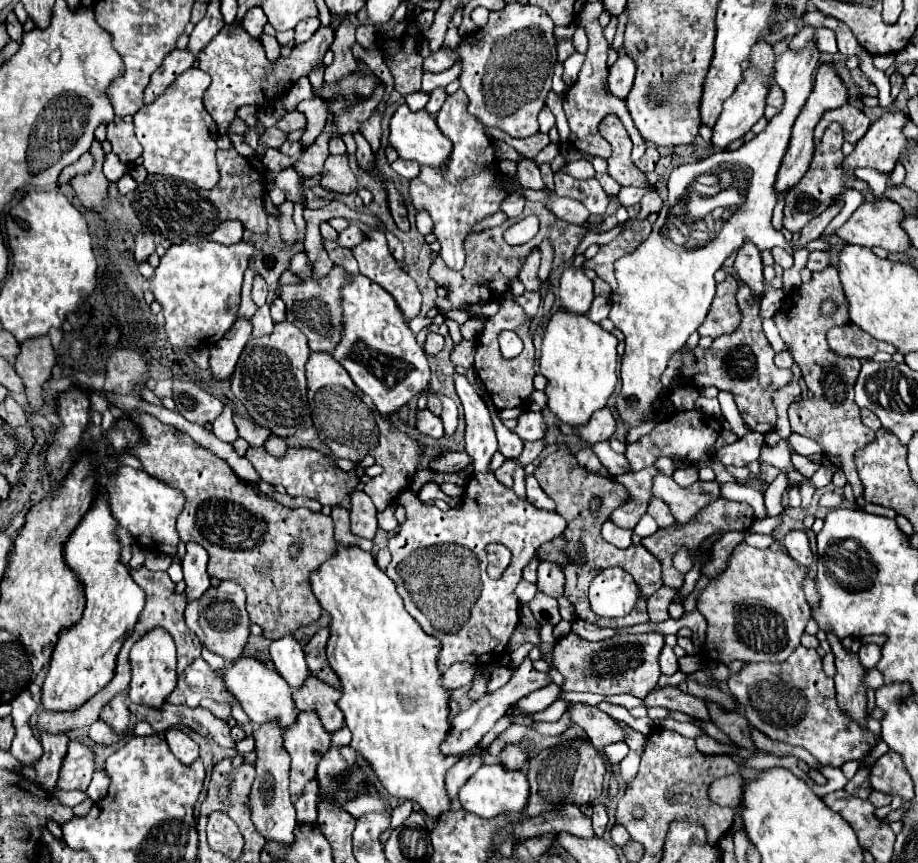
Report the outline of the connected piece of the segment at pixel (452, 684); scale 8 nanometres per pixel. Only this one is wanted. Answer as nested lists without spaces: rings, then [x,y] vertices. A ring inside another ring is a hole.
[[[454,664],[450,666],[448,670],[444,670],[444,686],[448,690],[454,690],[454,688],[460,688],[460,686],[466,686],[472,682],[474,678],[474,672],[476,668],[472,668],[472,664]]]

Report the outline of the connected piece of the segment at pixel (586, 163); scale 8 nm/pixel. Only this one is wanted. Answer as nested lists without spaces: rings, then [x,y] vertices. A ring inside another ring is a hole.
[[[576,160],[564,166],[564,170],[568,170],[568,174],[576,176],[576,178],[594,178],[594,168],[590,164],[590,160]]]

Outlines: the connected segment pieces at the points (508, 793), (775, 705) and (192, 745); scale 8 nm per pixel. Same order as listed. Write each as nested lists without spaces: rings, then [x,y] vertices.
[[[484,764],[480,770],[470,776],[470,780],[460,788],[462,808],[480,816],[480,818],[496,818],[500,814],[520,814],[528,802],[528,778],[522,770],[508,770],[500,764]]]
[[[800,646],[782,664],[744,664],[738,674],[728,678],[728,690],[744,706],[744,716],[756,730],[772,740],[806,748],[822,766],[860,760],[876,744],[876,736],[870,730],[862,730],[840,712],[834,680],[824,674],[822,658],[816,650]]]
[[[166,730],[164,732],[164,738],[172,750],[172,754],[182,762],[182,764],[192,764],[198,756],[200,756],[200,748],[198,744],[188,736],[184,734],[182,730]]]

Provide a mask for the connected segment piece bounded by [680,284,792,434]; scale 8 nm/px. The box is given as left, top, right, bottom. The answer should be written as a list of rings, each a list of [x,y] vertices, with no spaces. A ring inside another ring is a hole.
[[[740,284],[738,286],[738,294],[736,294],[736,302],[740,306],[740,314],[742,314],[742,322],[740,326],[736,328],[736,332],[732,334],[722,334],[720,338],[716,338],[712,342],[710,348],[702,348],[702,346],[696,346],[692,352],[686,352],[682,354],[682,368],[680,368],[680,384],[695,387],[696,389],[702,389],[710,386],[716,386],[718,390],[728,390],[732,392],[734,396],[734,402],[740,410],[740,416],[744,418],[746,426],[754,432],[760,432],[760,434],[768,434],[774,430],[776,426],[776,408],[770,400],[772,392],[778,390],[780,386],[788,384],[790,378],[792,378],[792,372],[790,370],[780,370],[774,366],[774,350],[770,346],[770,342],[766,340],[764,332],[762,332],[762,320],[758,316],[758,306],[760,306],[760,300],[754,298],[748,290],[746,284]]]

